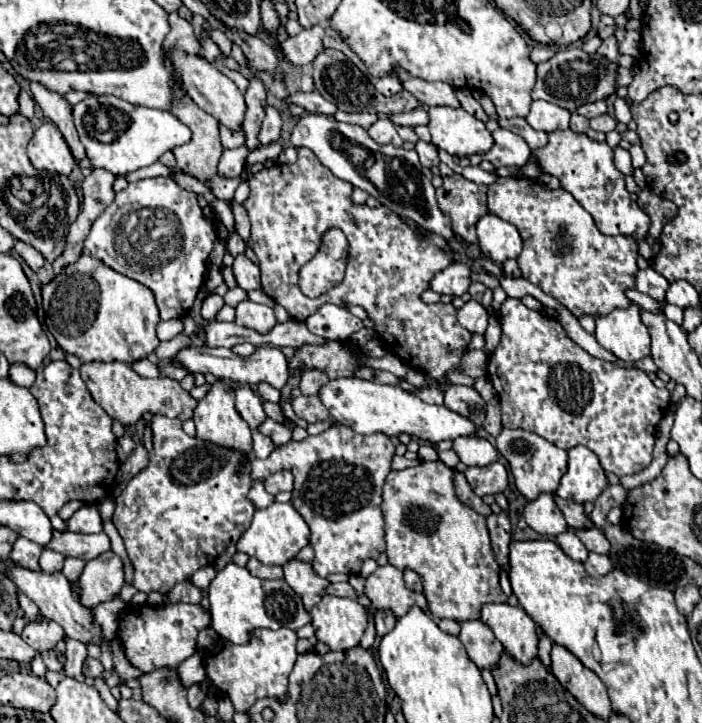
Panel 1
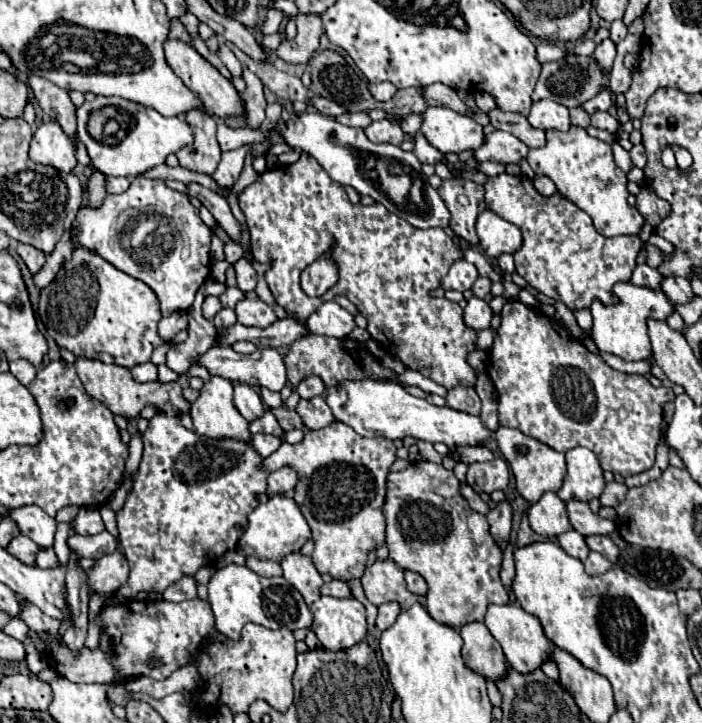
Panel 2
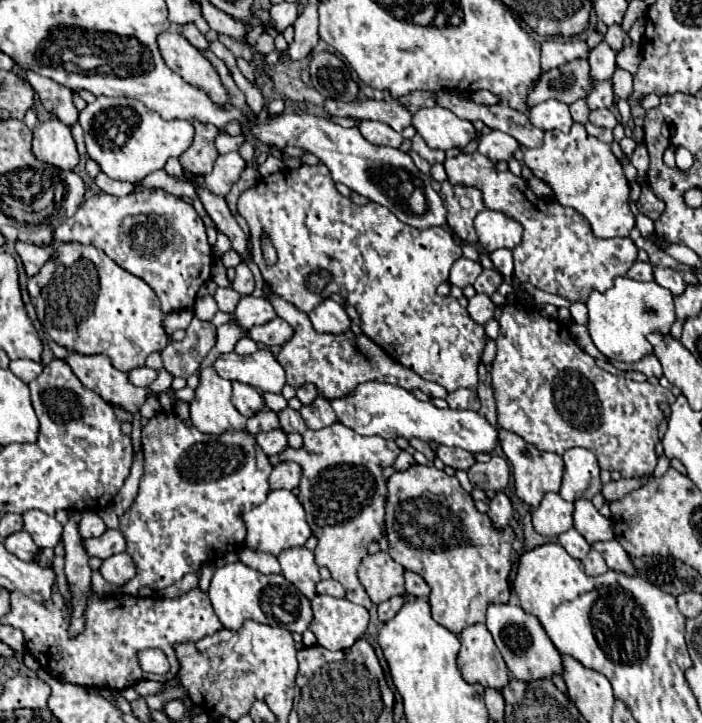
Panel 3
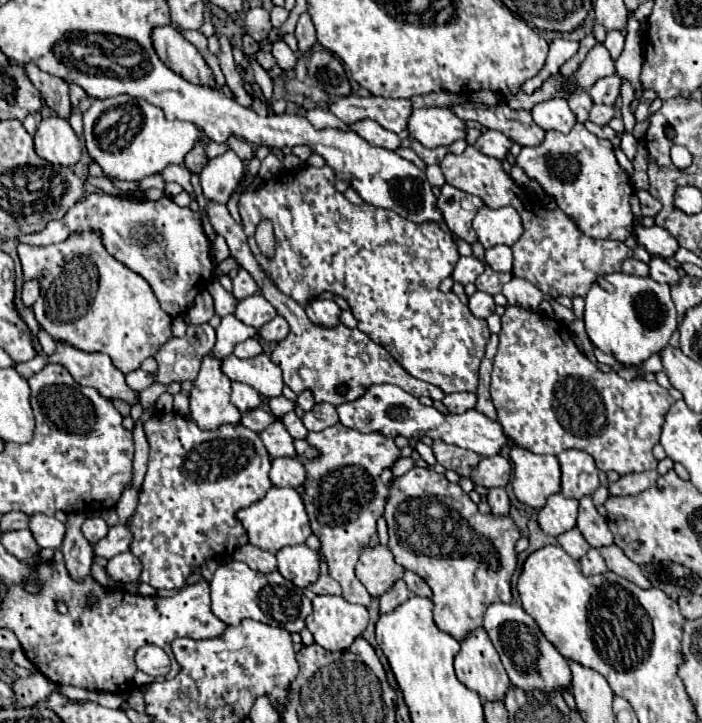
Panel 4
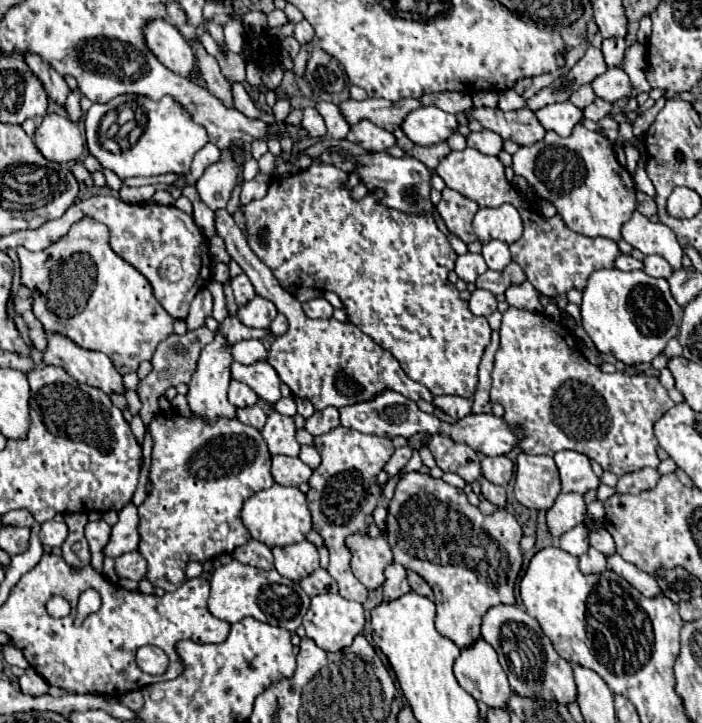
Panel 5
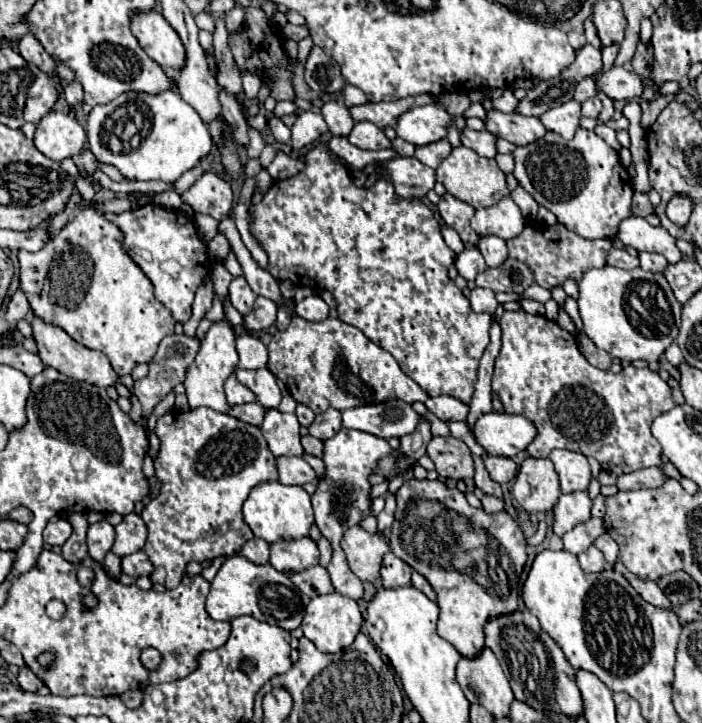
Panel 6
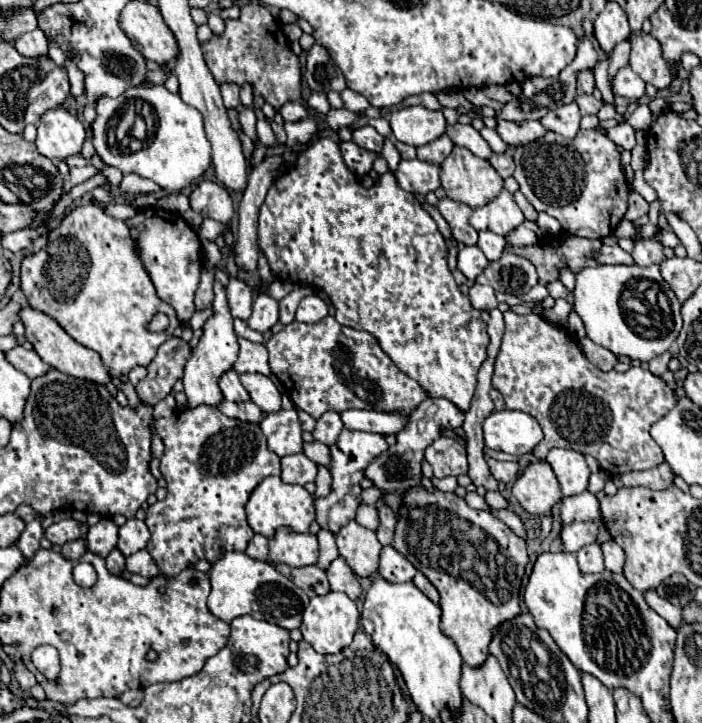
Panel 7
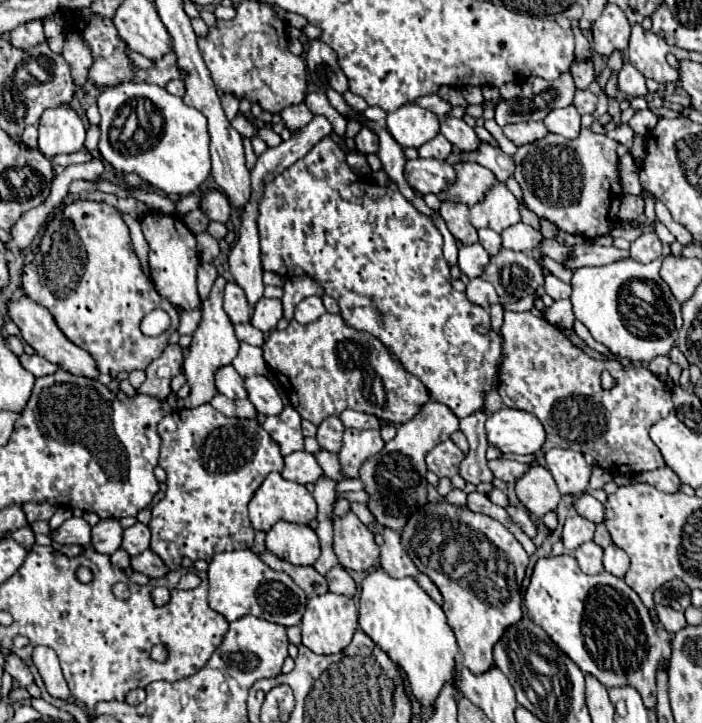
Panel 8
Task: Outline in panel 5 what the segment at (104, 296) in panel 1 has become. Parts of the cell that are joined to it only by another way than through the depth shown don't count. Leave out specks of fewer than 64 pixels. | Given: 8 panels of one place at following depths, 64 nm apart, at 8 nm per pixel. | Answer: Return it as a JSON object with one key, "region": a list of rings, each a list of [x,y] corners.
{"region":[[[82,218],[76,222],[62,240],[50,244],[42,252],[18,248],[18,258],[22,266],[22,284],[36,288],[32,310],[34,316],[42,322],[44,330],[64,334],[80,348],[108,354],[120,374],[136,372],[138,364],[142,360],[150,360],[156,352],[156,346],[172,334],[174,318],[168,316],[168,312],[164,312],[160,302],[154,298],[148,280],[134,266],[112,252],[108,244],[108,228],[92,218]]]}

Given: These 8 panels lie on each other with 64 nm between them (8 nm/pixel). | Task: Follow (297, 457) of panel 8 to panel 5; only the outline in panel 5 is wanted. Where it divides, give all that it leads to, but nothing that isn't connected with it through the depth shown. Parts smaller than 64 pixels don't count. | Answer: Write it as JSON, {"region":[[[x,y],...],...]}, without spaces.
{"region":[[[274,456],[272,458],[272,478],[280,486],[300,486],[308,482],[312,470],[300,458]]]}

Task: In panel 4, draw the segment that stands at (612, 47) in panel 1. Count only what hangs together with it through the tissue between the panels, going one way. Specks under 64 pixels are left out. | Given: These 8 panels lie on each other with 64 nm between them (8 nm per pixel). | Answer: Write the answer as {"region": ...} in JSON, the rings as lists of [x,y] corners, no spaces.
{"region":[[[596,44],[586,60],[580,64],[580,68],[572,76],[572,86],[574,88],[590,88],[596,80],[604,76],[616,74],[614,70],[614,60],[610,58],[610,52],[606,50],[604,44]]]}

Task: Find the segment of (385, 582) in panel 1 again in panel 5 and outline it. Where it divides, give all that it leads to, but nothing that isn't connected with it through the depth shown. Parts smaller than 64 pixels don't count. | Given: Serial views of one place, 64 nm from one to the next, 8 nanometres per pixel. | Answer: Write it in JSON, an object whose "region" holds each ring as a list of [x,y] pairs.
{"region":[[[354,534],[348,538],[352,552],[352,572],[368,588],[378,590],[384,584],[384,568],[394,562],[392,550],[384,536],[370,538]]]}

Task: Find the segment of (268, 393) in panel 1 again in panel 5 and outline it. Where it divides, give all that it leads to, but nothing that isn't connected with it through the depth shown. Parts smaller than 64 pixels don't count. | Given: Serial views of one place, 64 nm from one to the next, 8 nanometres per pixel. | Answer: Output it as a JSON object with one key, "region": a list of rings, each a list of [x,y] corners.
{"region":[[[280,398],[274,404],[274,410],[284,414],[284,416],[294,416],[296,414],[296,400],[294,398]]]}

